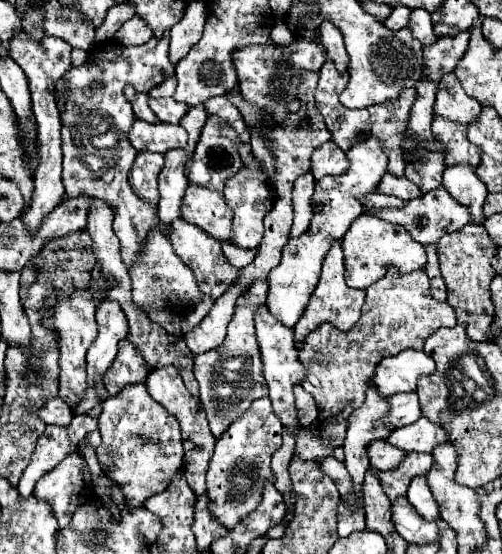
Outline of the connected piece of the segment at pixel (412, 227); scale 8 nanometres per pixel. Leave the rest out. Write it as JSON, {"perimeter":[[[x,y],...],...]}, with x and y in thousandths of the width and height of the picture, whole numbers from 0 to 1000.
{"perimeter":[[[880,338],[833,356],[833,359],[821,359],[821,363],[809,363],[801,377],[769,377],[769,381],[745,381],[745,377],[729,377],[725,381],[729,388],[745,388],[769,403],[797,403],[801,410],[809,410],[809,417],[821,424],[825,435],[841,439],[841,442],[853,442],[853,439],[869,439],[880,424],[892,424],[892,421],[904,421],[912,413],[920,413],[924,406],[936,403],[936,377],[928,377],[924,370],[916,366],[904,366],[904,359],[892,352],[892,345],[884,345]]]}

